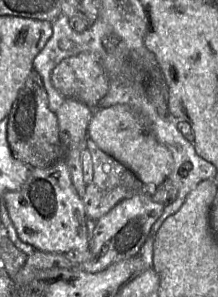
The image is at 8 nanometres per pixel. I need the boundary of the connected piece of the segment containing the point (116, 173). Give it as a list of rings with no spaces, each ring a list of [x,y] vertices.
[[[86,139],[86,144],[93,164],[93,179],[86,185],[85,193],[81,197],[88,220],[96,222],[124,199],[135,195],[147,194],[152,196],[154,194],[156,185],[142,182],[129,168],[103,152],[92,139]]]

